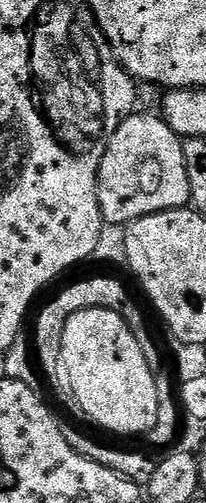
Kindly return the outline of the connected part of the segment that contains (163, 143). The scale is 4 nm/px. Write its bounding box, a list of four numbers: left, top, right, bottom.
[100,113,190,227]

